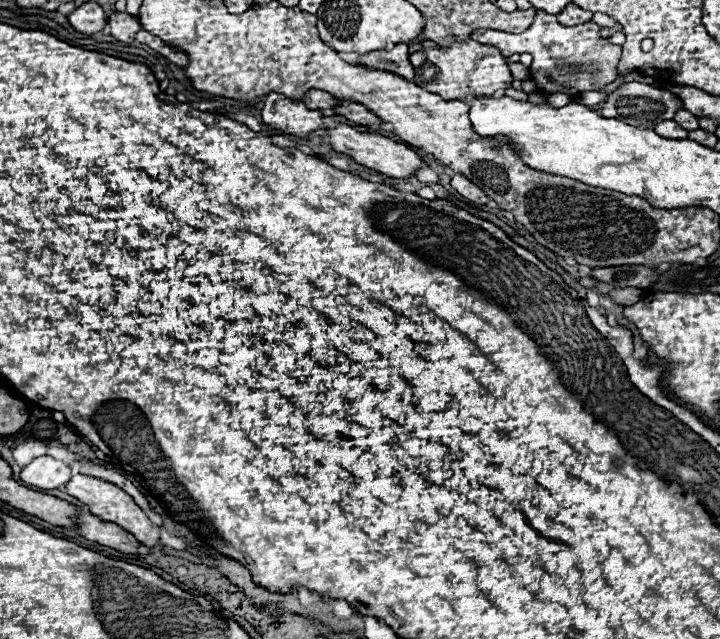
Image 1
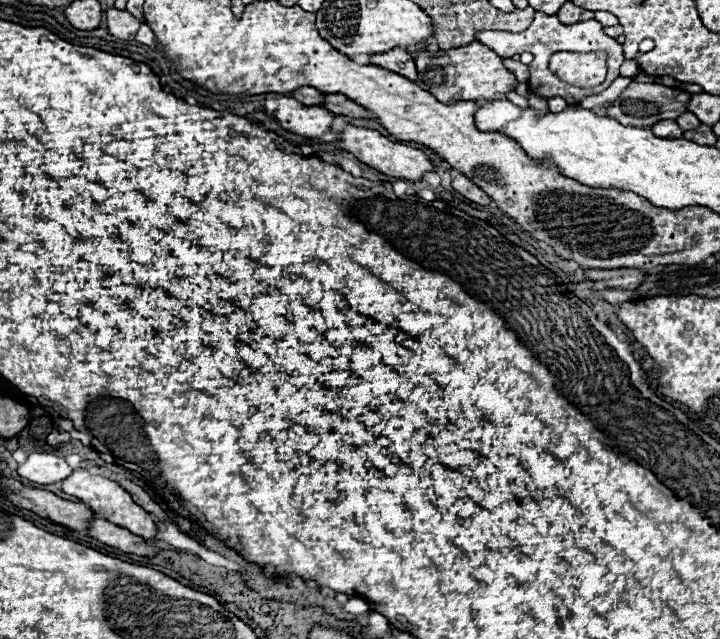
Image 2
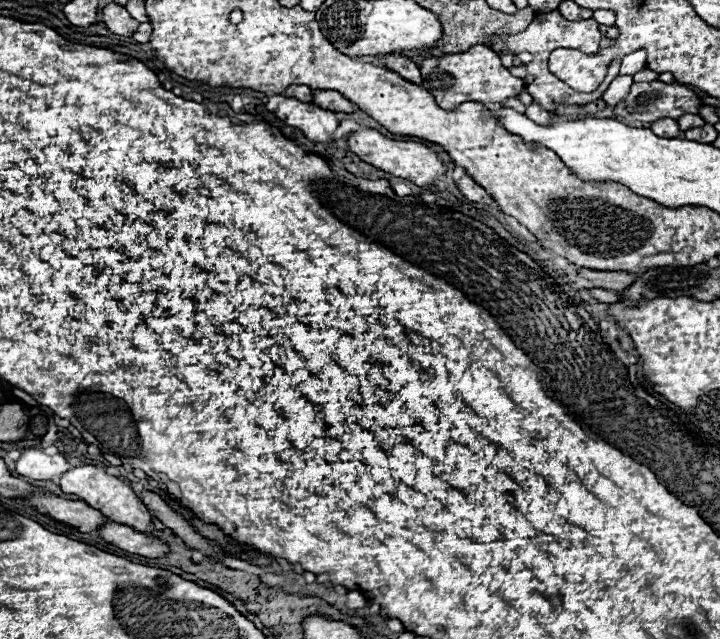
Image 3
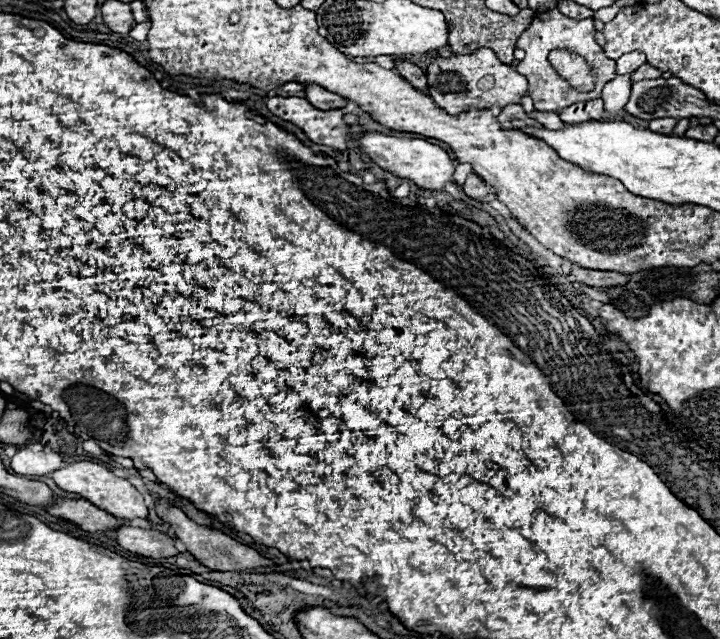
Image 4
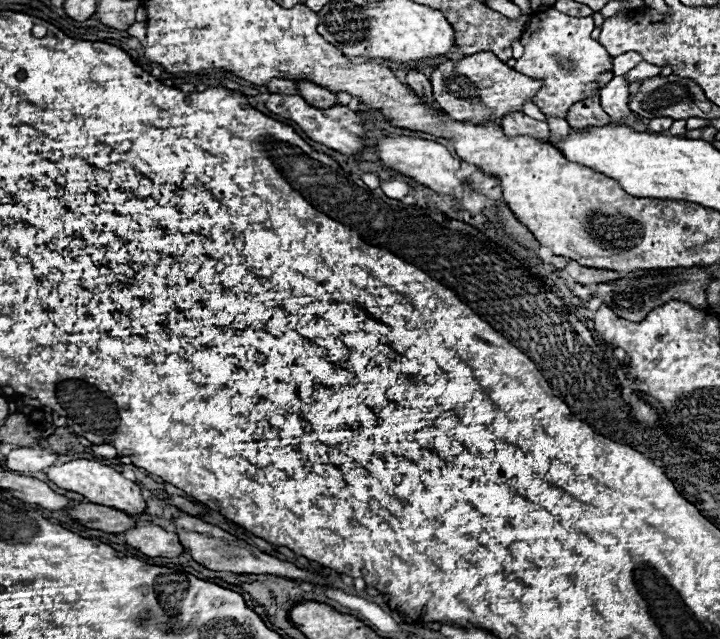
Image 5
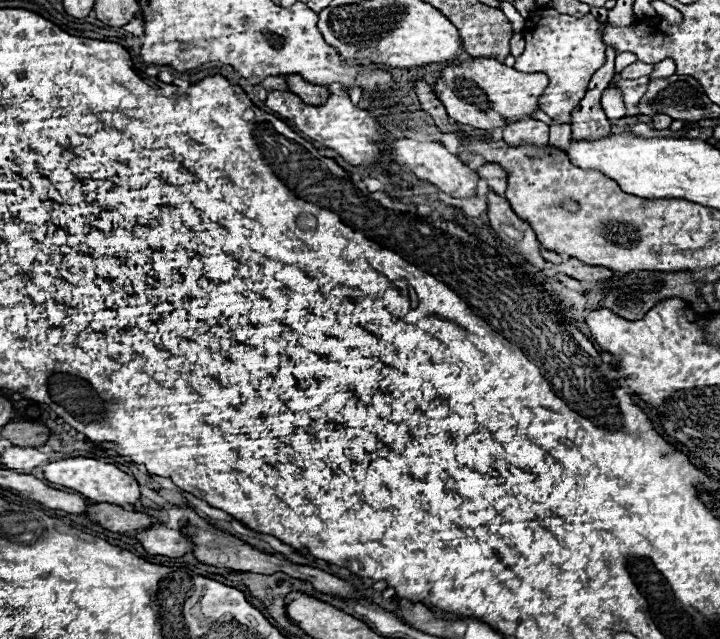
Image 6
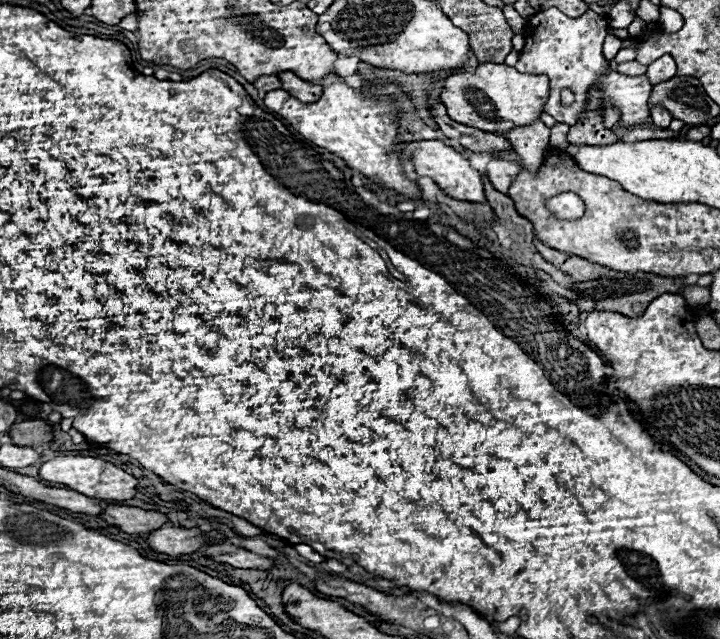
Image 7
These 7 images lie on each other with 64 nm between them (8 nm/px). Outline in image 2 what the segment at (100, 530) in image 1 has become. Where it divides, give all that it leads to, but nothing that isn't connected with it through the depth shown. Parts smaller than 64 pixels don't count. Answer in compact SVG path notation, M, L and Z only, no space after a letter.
M94 518L88 534L108 546L114 546L122 552L130 552L130 554L140 554L140 556L156 556L156 546L150 540L144 540L142 536L132 534L130 530L116 526L104 518Z

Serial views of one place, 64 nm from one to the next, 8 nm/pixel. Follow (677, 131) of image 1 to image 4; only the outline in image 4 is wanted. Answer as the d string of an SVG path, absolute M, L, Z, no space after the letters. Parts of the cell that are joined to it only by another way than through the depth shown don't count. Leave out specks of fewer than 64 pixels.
M658 118L658 120L650 120L650 130L658 132L658 134L672 134L676 120L670 118Z

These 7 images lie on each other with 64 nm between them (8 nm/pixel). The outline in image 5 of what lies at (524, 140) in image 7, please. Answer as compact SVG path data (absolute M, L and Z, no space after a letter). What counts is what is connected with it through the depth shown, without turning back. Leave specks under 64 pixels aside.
M510 112L500 120L502 132L508 138L516 138L516 136L532 136L540 142L548 142L548 124L534 120L530 116L526 116L524 112Z

